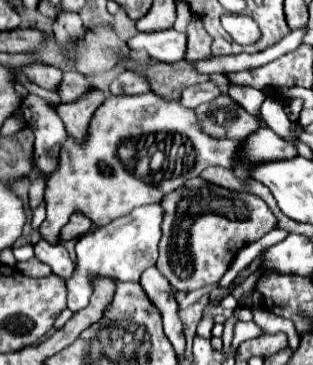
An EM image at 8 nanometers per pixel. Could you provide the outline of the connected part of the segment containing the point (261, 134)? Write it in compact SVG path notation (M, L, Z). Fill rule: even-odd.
M260 127L250 137L242 139L240 149L236 151L234 159L234 175L240 179L250 179L250 169L268 161L282 161L296 157L296 147L282 137L278 137L268 127Z

